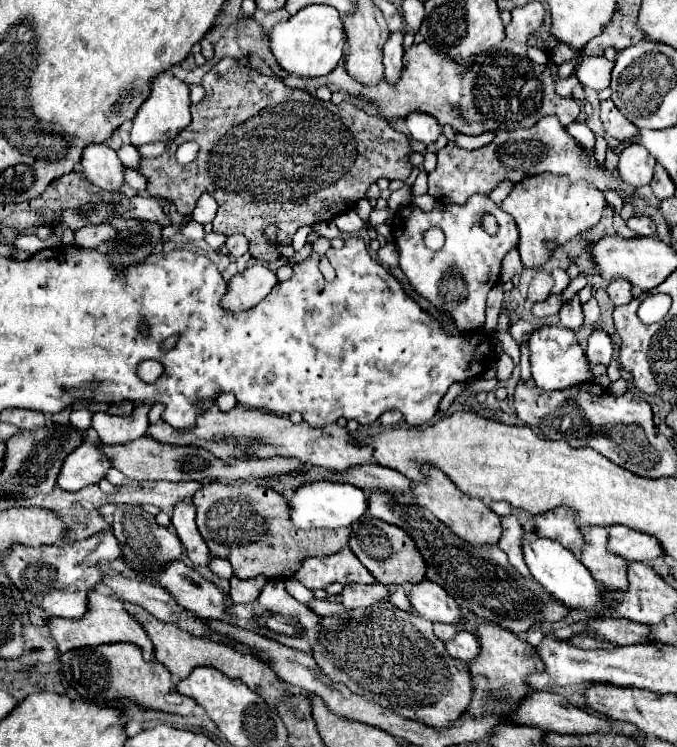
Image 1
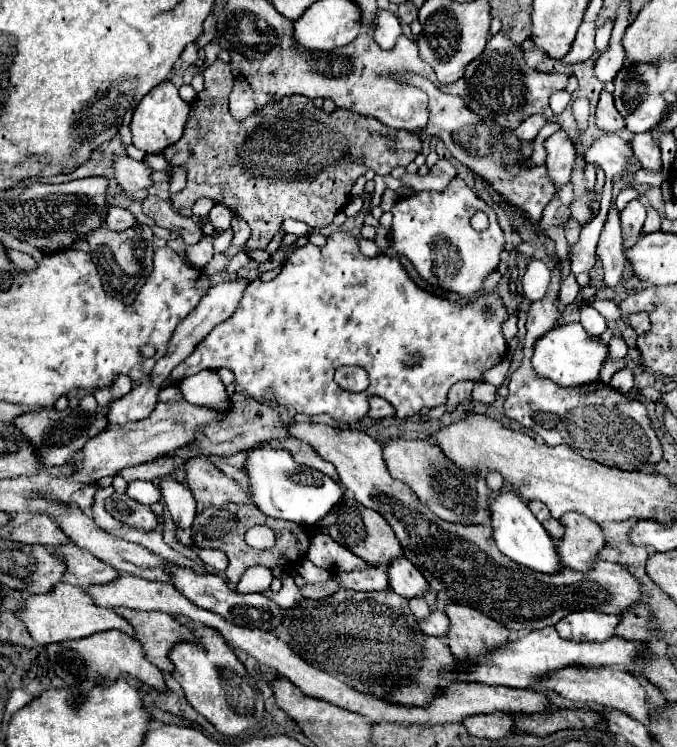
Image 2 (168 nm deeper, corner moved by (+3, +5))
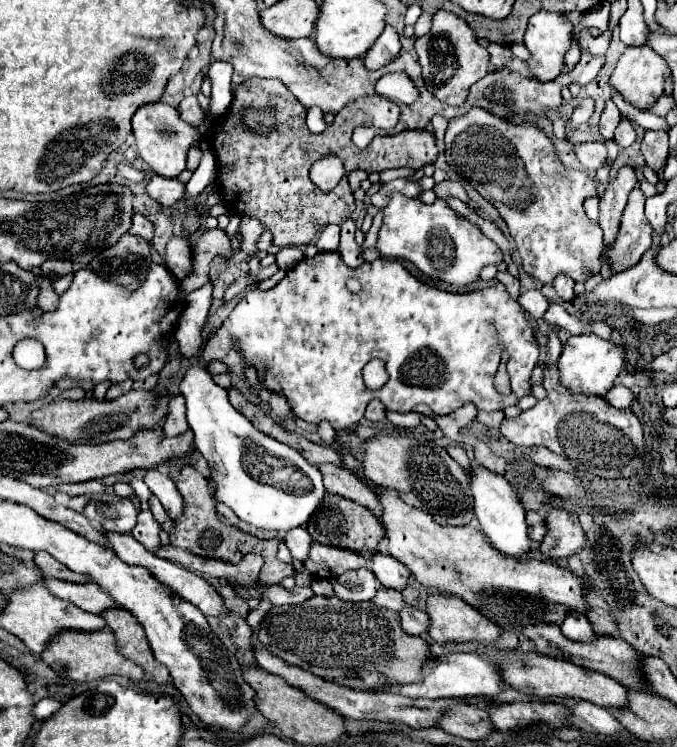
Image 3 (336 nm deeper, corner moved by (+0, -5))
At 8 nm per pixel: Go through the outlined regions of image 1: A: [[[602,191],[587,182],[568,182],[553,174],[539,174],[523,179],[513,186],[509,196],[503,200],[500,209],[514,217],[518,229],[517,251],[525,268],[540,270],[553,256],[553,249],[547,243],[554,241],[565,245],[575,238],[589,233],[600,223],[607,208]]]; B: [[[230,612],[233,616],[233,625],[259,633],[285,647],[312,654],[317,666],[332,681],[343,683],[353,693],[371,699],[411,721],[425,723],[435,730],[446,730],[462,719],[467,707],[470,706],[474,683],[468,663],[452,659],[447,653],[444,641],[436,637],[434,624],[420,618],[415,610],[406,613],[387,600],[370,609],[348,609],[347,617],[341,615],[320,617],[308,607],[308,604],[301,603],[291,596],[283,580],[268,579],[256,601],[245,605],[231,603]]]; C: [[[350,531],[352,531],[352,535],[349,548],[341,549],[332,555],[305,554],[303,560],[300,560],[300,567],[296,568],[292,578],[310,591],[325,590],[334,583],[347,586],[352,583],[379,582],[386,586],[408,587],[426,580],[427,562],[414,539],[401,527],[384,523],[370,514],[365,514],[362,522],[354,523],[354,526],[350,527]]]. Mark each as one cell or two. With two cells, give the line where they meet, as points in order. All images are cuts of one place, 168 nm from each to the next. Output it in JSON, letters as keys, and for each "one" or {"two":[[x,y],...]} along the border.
{"A":"one","B":{"two":[[322,617],[322,629],[318,633],[318,638],[311,649],[312,653]]},"C":{"two":[[349,547],[362,564],[376,581]]}}

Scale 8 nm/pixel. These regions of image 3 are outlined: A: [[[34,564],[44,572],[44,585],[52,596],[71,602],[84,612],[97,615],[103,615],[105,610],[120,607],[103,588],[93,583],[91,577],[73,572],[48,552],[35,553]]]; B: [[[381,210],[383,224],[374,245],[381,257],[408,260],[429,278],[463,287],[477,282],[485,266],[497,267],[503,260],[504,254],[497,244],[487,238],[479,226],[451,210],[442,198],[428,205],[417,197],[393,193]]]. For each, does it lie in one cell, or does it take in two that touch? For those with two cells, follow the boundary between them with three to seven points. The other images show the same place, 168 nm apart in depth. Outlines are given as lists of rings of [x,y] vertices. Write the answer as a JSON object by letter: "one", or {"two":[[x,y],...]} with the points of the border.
{"A":{"two":[[45,578],[54,577],[74,583],[92,582]]},"B":"one"}

